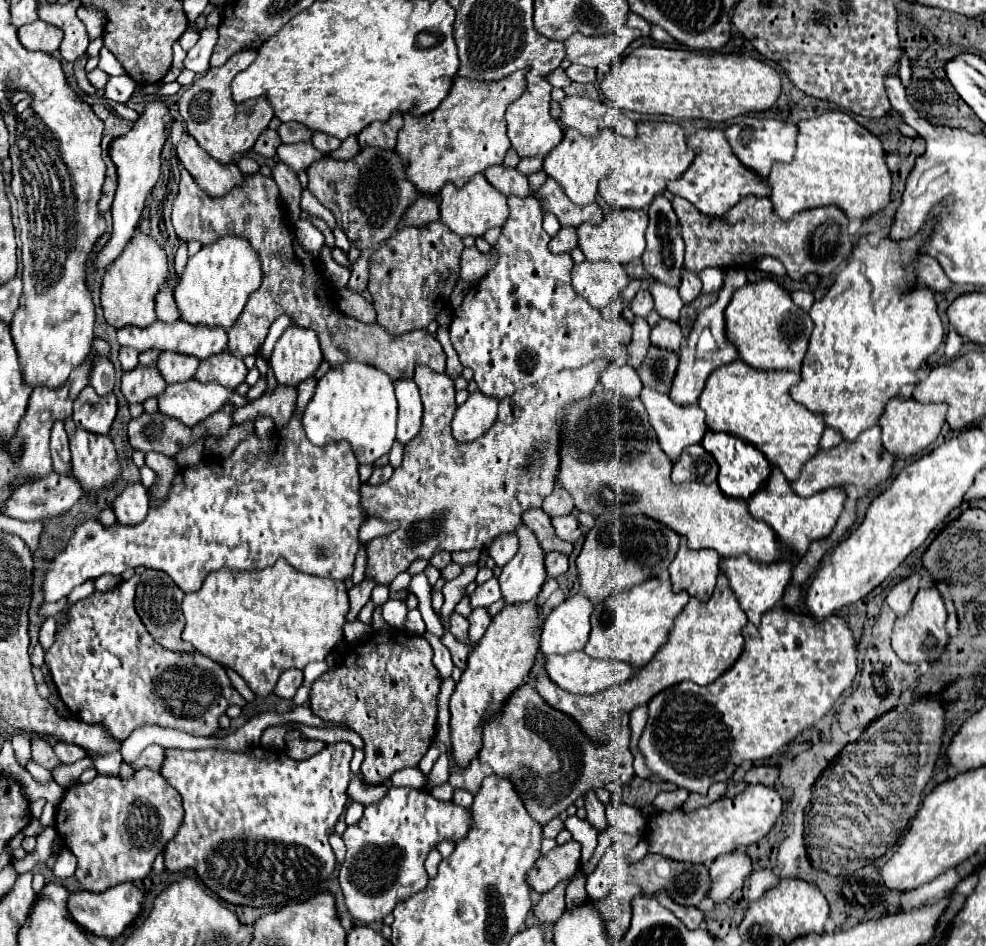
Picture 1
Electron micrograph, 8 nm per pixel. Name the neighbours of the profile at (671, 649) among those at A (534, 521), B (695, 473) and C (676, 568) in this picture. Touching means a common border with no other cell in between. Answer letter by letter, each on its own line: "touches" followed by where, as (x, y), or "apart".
A: apart
B: apart
C: touches (710, 594)

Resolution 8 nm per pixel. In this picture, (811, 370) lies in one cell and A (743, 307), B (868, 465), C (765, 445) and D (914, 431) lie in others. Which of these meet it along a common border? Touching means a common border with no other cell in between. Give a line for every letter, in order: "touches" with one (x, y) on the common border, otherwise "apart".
A: touches (808, 340)
B: touches (859, 435)
C: touches (804, 405)
D: touches (884, 408)

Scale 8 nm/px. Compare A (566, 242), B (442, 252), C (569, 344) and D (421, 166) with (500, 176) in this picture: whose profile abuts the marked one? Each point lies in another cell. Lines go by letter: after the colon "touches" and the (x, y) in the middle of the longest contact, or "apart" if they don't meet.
A: apart
B: apart
C: touches (519, 195)
D: touches (492, 165)

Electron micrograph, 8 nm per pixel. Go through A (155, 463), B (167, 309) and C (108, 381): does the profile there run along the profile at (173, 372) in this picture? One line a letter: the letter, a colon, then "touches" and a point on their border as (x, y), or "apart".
A: apart
B: apart
C: apart

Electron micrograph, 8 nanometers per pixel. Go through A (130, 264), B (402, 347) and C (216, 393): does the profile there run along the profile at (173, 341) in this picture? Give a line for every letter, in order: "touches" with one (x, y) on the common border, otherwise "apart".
A: touches (137, 327)
B: touches (225, 340)
C: apart

